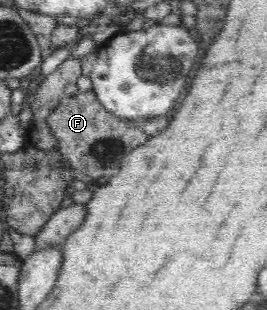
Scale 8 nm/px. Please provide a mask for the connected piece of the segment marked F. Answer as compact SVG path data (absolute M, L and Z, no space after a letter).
M93 90L78 91L72 97L61 98L44 120L59 143L62 158L74 174L83 174L93 179L117 175L126 156L149 140L149 135L138 122L122 119L105 109Z

